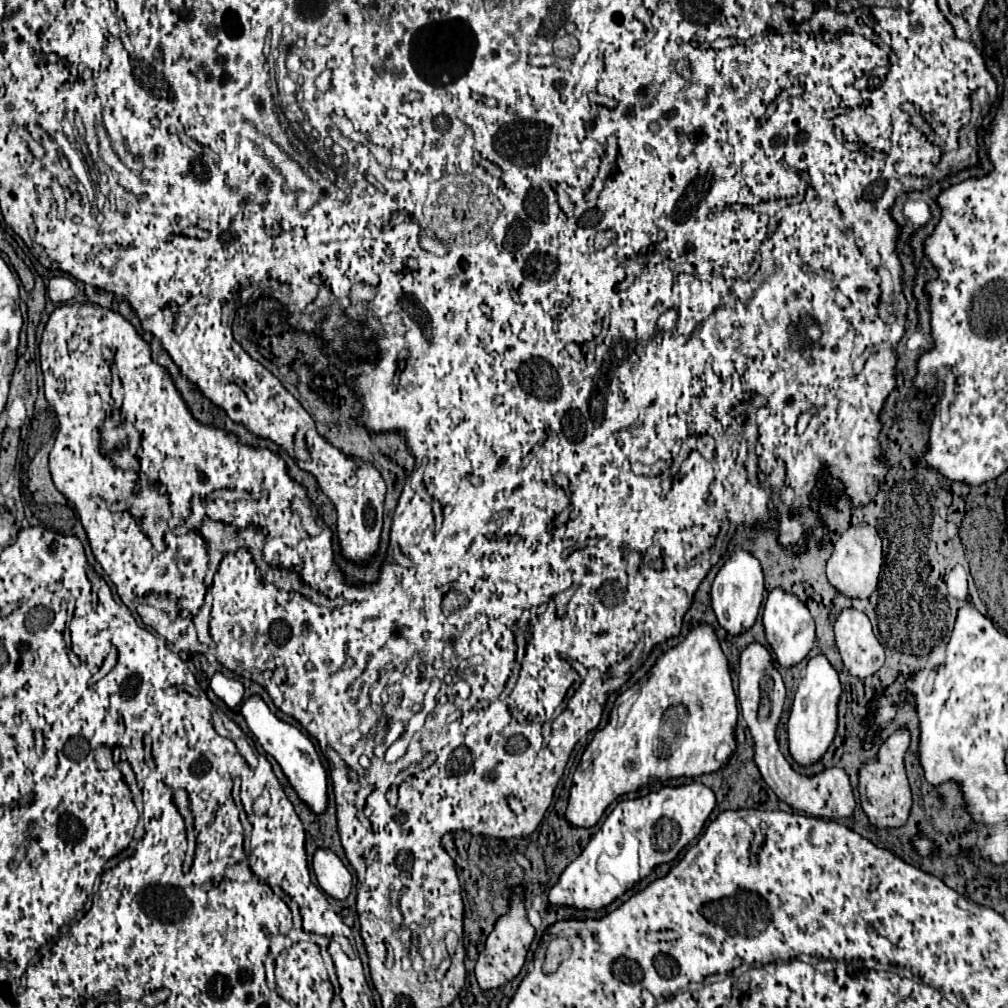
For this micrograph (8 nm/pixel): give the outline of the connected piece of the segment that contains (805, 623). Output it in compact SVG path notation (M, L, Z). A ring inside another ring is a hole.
M772 588L768 592L768 600L764 604L764 630L766 630L766 640L770 644L770 650L774 652L778 664L782 664L786 668L802 662L808 656L808 652L816 640L814 618L808 612L806 604L798 596L790 594L782 588Z

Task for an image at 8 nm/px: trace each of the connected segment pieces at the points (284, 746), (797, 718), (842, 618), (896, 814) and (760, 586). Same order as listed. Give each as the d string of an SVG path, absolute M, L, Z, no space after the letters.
M252 694L250 698L246 698L240 706L240 714L244 716L250 732L258 738L258 742L262 744L262 748L280 764L282 772L286 774L286 778L290 780L292 788L298 792L298 796L316 812L324 812L328 798L326 798L326 770L322 768L322 762L314 750L314 744L310 742L308 736L304 736L296 726L276 718L270 708L266 706L266 702L258 696Z
M816 654L808 658L804 676L796 688L790 720L788 720L788 740L790 740L790 754L798 764L814 764L822 758L822 754L828 750L834 734L836 734L836 722L838 722L838 698L840 698L840 682L838 672L832 668L828 658L824 654Z
M846 608L833 624L836 646L842 662L848 672L858 678L872 676L885 662L884 647L874 635L866 617L864 612Z
M908 730L892 734L878 752L876 762L868 762L860 770L860 800L862 808L868 814L870 822L880 826L880 828L898 828L908 820L910 806L912 806L912 794L910 794L910 784L906 780L904 772L904 754L908 752L910 744L910 734Z
M734 550L732 556L724 562L720 572L716 574L712 584L712 608L716 612L720 626L724 626L732 636L752 628L762 604L762 594L764 594L764 576L758 558L748 550Z

